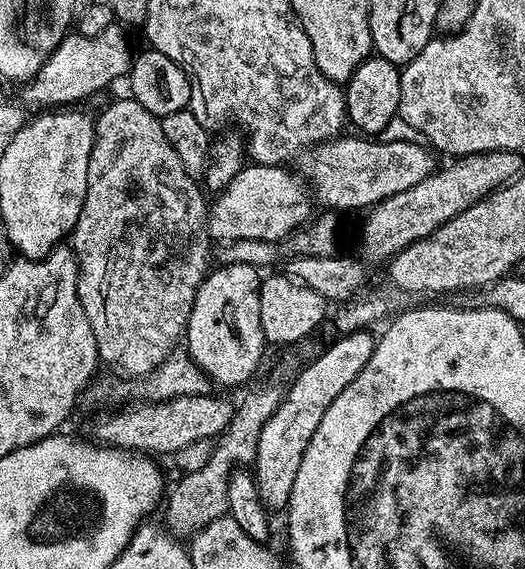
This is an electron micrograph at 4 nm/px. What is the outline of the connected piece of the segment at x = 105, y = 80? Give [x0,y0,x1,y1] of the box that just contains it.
[23,25,134,109]

